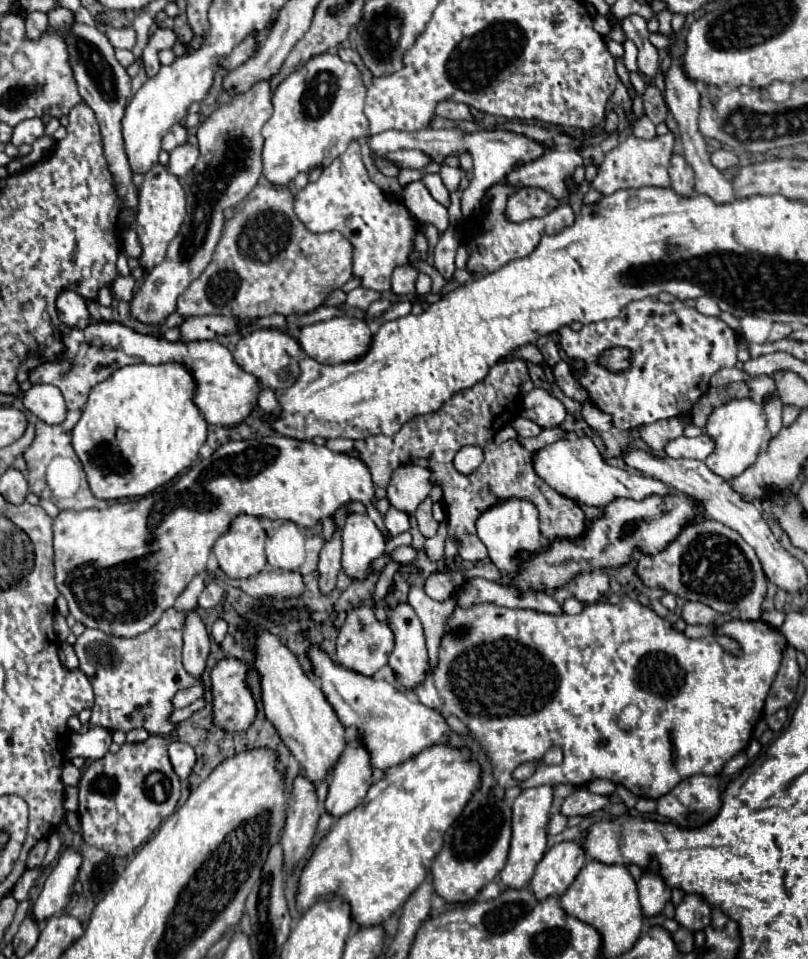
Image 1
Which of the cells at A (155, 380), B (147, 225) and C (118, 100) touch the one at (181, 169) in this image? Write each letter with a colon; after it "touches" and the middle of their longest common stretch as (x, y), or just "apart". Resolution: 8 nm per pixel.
A: apart
B: touches (172, 173)
C: apart

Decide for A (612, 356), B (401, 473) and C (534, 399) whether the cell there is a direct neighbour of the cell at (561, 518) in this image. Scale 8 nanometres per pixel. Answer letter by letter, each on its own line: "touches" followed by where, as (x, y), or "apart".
A: apart
B: touches (396, 468)
C: touches (520, 403)

